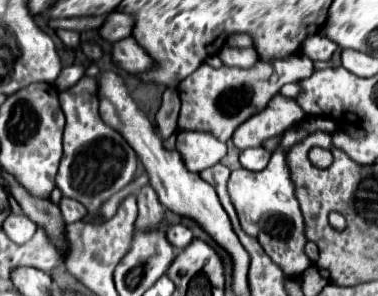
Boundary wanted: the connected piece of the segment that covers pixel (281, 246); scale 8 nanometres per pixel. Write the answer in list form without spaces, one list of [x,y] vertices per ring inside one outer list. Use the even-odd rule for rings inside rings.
[[[313,117],[311,121],[301,121],[283,133],[277,149],[271,155],[269,165],[263,171],[237,169],[231,173],[231,179],[229,179],[231,201],[235,205],[243,231],[261,241],[265,253],[283,269],[287,277],[299,277],[311,265],[311,259],[305,255],[305,243],[307,243],[305,221],[297,203],[295,183],[291,179],[291,169],[287,165],[287,153],[309,133],[315,133],[315,131],[333,133],[335,129],[337,129],[335,121],[327,117]],[[247,175],[249,175],[249,181],[247,181]]]

